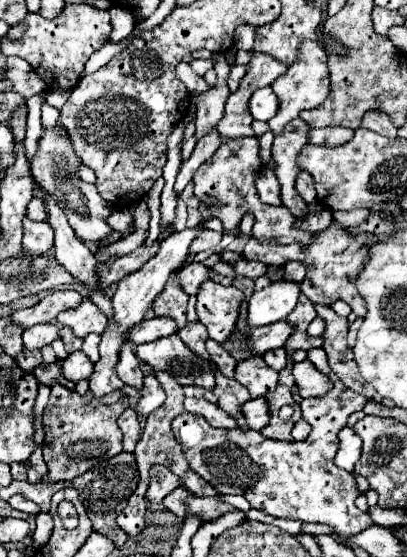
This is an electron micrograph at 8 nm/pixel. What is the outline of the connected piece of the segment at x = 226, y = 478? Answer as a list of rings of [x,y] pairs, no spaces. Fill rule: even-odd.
[[[322,347],[310,349],[308,361],[326,373],[334,387],[322,397],[302,399],[302,417],[312,425],[312,431],[304,441],[266,439],[260,431],[244,431],[240,427],[214,429],[204,417],[192,413],[178,415],[172,423],[172,431],[186,453],[190,469],[208,481],[218,493],[242,495],[254,509],[280,519],[326,523],[342,537],[356,535],[370,527],[372,519],[354,505],[360,495],[358,485],[352,473],[334,465],[334,455],[338,451],[338,431],[346,425],[346,419],[354,411],[364,407],[366,399],[350,391],[330,371],[326,351],[322,351]]]

